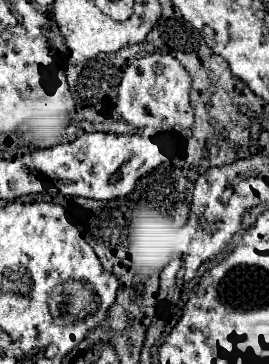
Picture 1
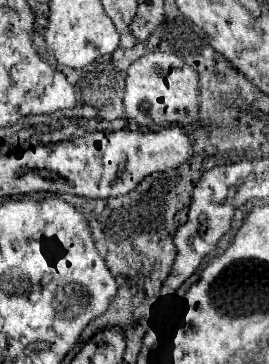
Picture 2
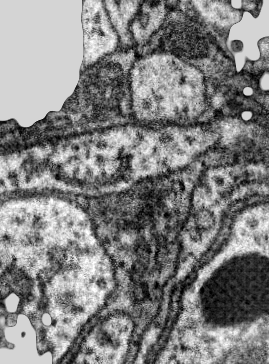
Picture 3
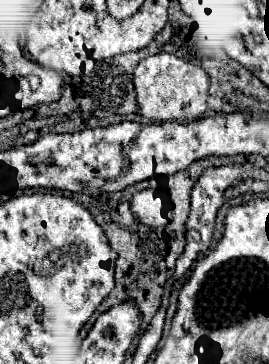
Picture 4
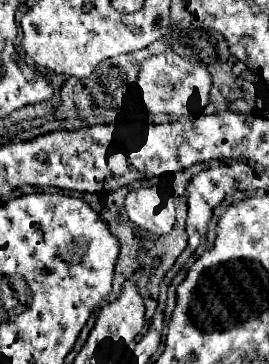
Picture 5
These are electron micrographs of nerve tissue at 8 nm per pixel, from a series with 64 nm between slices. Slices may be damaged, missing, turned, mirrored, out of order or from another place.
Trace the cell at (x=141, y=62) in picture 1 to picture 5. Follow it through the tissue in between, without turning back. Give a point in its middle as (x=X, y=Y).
(x=169, y=86)

